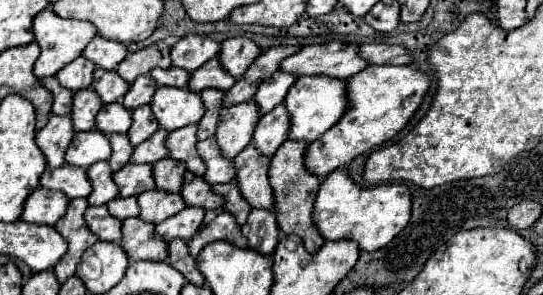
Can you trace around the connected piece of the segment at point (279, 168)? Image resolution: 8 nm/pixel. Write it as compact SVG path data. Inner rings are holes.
M286 140L278 152L272 158L270 164L270 184L274 188L274 212L278 218L278 226L284 234L298 234L304 240L304 246L310 254L316 254L320 246L326 242L322 234L314 228L312 222L312 210L314 210L314 200L320 188L320 178L304 166L304 154L306 154L308 144L302 144L302 140Z

